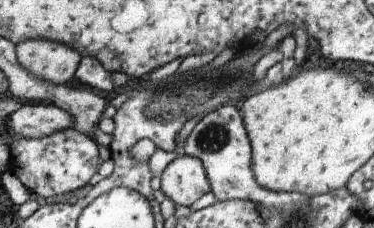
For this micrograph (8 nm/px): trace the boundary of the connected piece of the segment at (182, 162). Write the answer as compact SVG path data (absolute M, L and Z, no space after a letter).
M175 158L161 175L162 193L175 205L191 206L211 191L204 164L198 158Z

